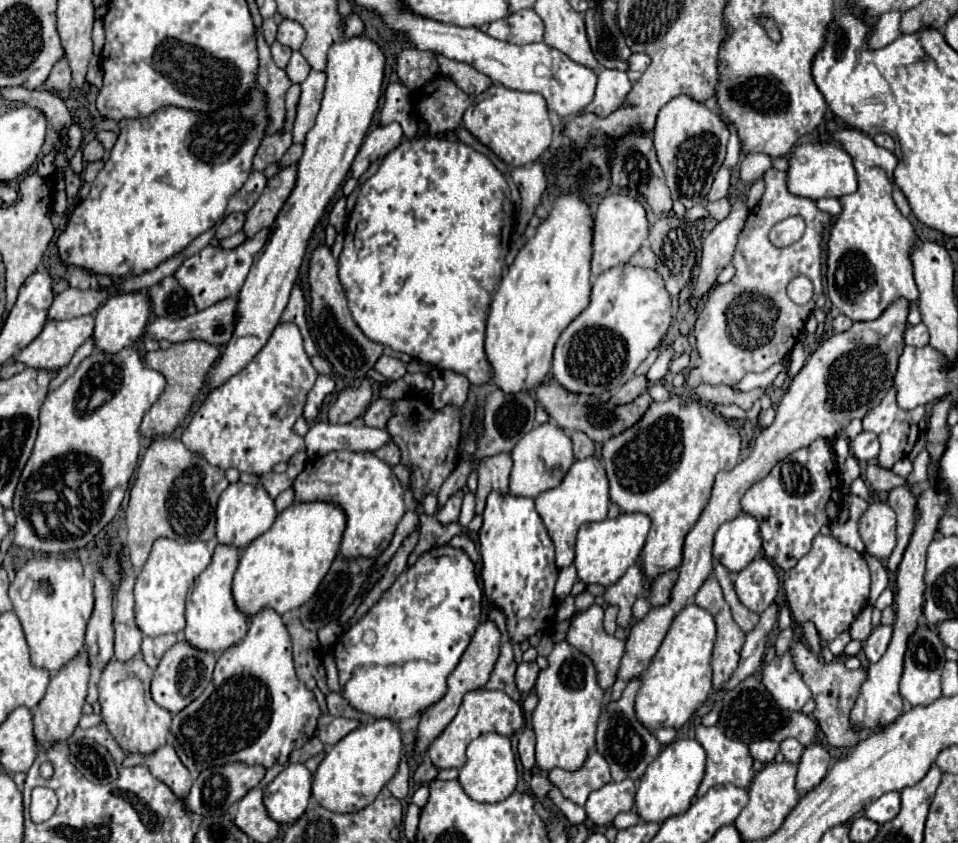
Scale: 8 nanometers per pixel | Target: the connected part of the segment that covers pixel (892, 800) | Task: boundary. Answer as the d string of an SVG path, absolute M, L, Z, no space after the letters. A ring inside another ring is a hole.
M888 792L878 800L874 800L864 814L874 822L884 824L884 822L890 822L898 812L900 812L900 792Z

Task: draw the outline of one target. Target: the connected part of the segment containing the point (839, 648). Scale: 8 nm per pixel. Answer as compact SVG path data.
M842 632L842 636L838 636L834 642L830 642L828 648L830 648L830 652L832 652L836 658L842 658L840 654L844 652L844 648L846 648L846 644L848 644L850 640L852 640L850 634L848 634L848 632Z

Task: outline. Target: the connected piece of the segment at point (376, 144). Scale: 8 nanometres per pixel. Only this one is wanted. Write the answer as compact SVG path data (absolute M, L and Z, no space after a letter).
M392 122L388 126L382 128L374 128L366 138L364 144L352 164L352 172L348 176L348 180L342 186L342 194L350 196L354 192L354 188L358 188L358 180L362 178L362 174L382 156L386 156L388 152L392 152L404 138L402 126L398 122Z

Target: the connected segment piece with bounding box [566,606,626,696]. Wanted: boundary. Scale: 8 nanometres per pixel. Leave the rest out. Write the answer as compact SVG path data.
M590 606L586 612L582 614L574 614L572 618L572 626L566 634L566 640L578 648L582 654L586 654L592 662L594 662L594 668L596 668L596 676L598 676L598 684L600 688L604 690L604 694L608 696L616 678L618 678L618 670L620 670L620 662L626 654L626 644L610 634L606 634L604 626L602 626L602 620L604 620L604 610L600 606Z

